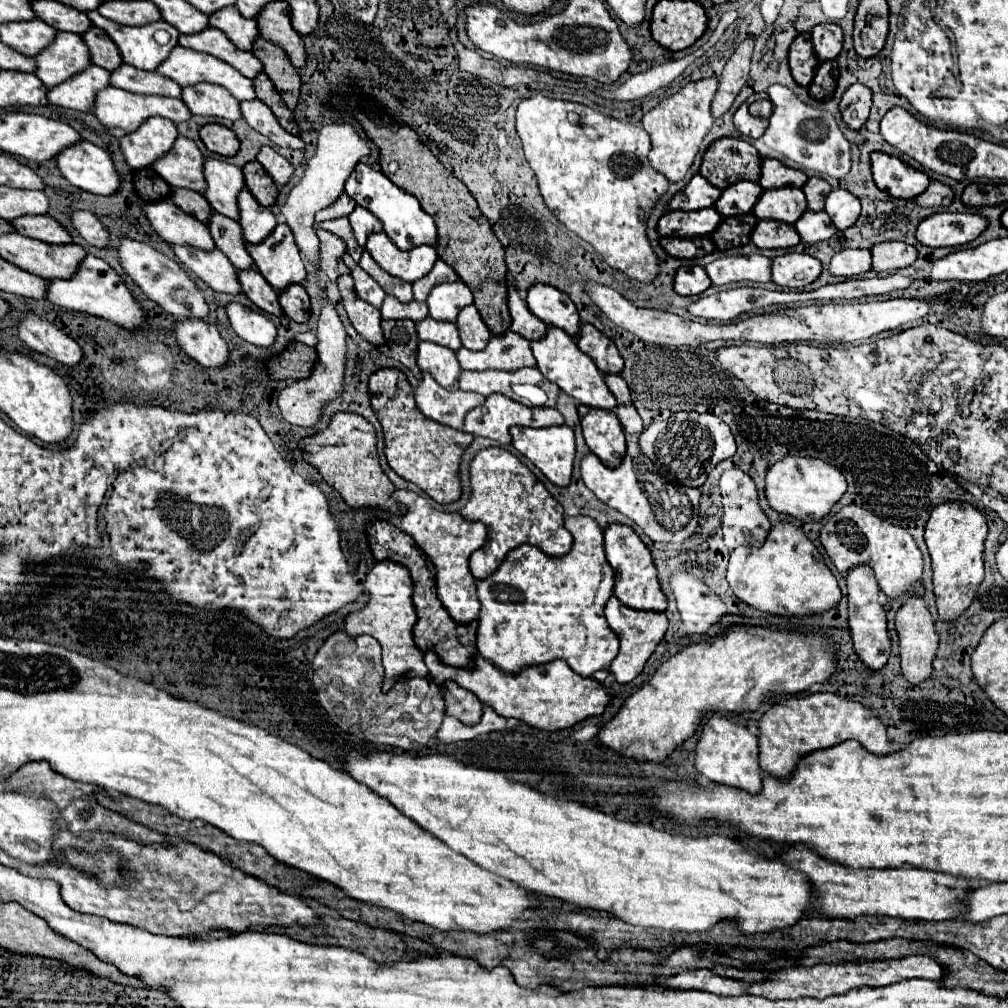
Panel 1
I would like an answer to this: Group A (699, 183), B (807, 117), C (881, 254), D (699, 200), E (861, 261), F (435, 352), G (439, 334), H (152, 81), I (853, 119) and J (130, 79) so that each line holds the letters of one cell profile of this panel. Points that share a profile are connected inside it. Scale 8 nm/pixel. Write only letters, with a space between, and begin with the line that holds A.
A D
B
C
E
F
G
H J
I

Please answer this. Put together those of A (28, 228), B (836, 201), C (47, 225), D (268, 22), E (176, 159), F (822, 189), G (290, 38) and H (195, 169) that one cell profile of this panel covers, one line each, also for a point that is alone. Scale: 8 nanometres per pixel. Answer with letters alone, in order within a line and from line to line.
A C
B
D G
E H
F

